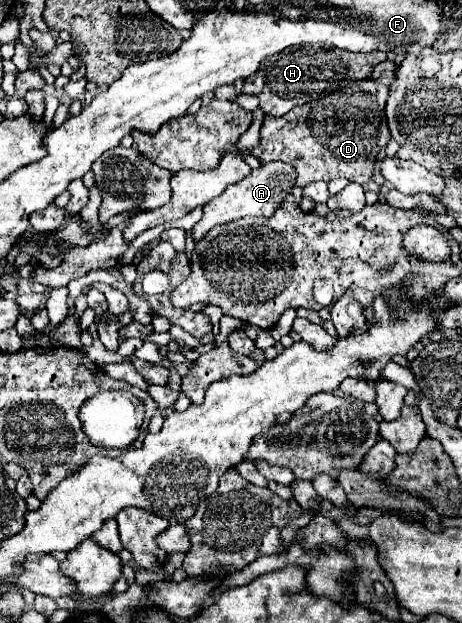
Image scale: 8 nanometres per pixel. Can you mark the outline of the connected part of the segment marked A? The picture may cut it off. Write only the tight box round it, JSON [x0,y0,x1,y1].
[192,161,296,241]

